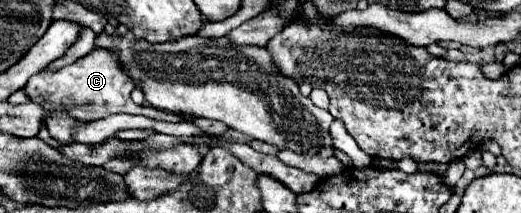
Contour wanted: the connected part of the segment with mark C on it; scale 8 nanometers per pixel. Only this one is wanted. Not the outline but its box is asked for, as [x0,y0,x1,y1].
[24,49,186,123]

